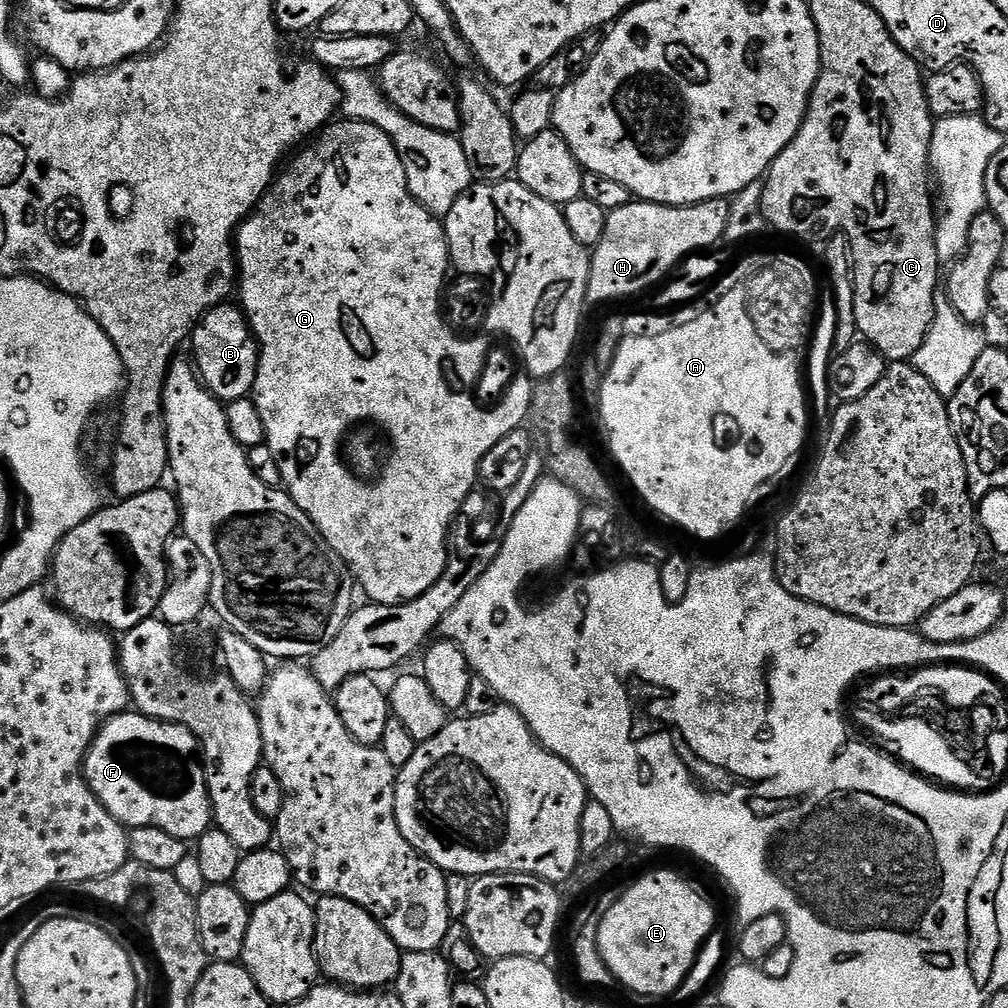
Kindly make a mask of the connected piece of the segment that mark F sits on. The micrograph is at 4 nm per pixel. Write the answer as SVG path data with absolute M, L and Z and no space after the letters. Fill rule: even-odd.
M132 710L115 717L111 723L100 729L95 742L92 743L92 751L89 752L87 760L84 761L84 777L88 779L88 785L98 798L98 802L102 802L102 806L106 806L109 814L129 830L157 828L158 830L166 830L166 834L174 834L174 838L179 840L196 842L213 827L212 798L208 793L208 778L205 765L202 763L201 753L198 751L198 741L193 732L189 728L183 728L181 724L165 724L162 720L152 720L149 716L141 716Z

